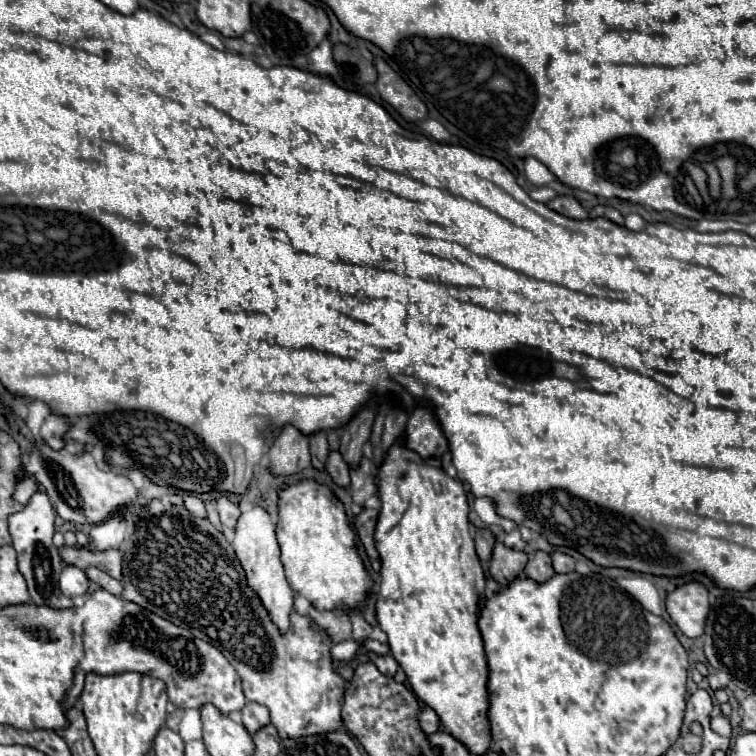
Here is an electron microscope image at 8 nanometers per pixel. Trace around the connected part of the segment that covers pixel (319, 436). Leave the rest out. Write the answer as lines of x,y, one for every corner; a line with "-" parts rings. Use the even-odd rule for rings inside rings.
315,433
311,435
309,439
311,443
311,465
319,471
325,469
325,461
327,461
327,455
329,455
329,449
327,449
327,437
325,433

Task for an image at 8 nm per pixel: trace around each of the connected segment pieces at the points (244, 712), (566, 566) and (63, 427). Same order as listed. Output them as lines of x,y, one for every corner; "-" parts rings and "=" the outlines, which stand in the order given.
247,703
241,709
241,717
243,717
241,723
245,725
245,729
251,735
269,723
269,711
267,711
267,707
263,707
259,703
=
561,551
551,553
551,561
553,561
553,569
555,569
555,573
571,573
573,567
575,567
573,559
571,559
569,555
561,553
=
49,415
45,423
41,425
41,439
51,445
51,449
61,449
63,447
63,433
71,427
71,423
65,417

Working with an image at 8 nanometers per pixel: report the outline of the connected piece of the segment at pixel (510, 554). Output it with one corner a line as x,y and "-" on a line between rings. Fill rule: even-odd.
497,543
491,557
489,573
499,585
507,587
515,577
523,573
525,565
527,565
527,555
523,551
513,551
503,543

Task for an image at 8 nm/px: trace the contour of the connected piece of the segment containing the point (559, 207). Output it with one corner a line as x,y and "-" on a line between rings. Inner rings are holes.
559,195
559,197
551,199
547,203
547,207
553,209
553,211
557,211
557,213
561,213
561,215
565,215
565,217
569,217
569,219
587,219
587,211
573,197

